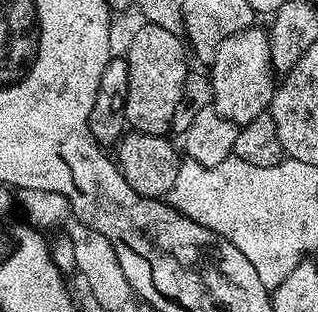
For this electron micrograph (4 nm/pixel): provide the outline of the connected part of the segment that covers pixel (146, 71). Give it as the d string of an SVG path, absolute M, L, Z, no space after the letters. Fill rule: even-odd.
M146 23L138 31L125 57L129 66L129 90L123 118L128 129L154 136L167 136L171 132L173 110L181 102L181 86L185 86L189 71L187 56L184 41L160 26Z

